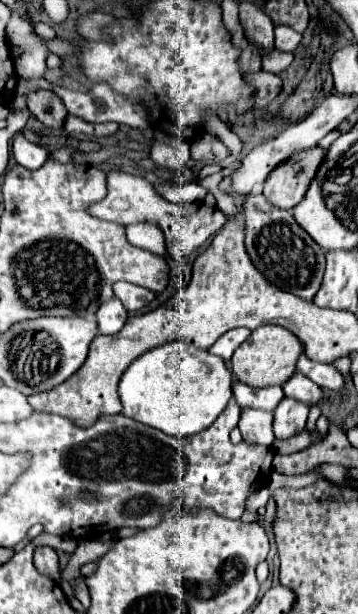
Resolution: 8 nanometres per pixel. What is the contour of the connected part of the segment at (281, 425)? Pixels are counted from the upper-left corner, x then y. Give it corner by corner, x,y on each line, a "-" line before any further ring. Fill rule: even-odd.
284,397
280,405
274,409
274,437
276,439
288,439
296,433
300,433
306,427
310,405
304,405
302,401

